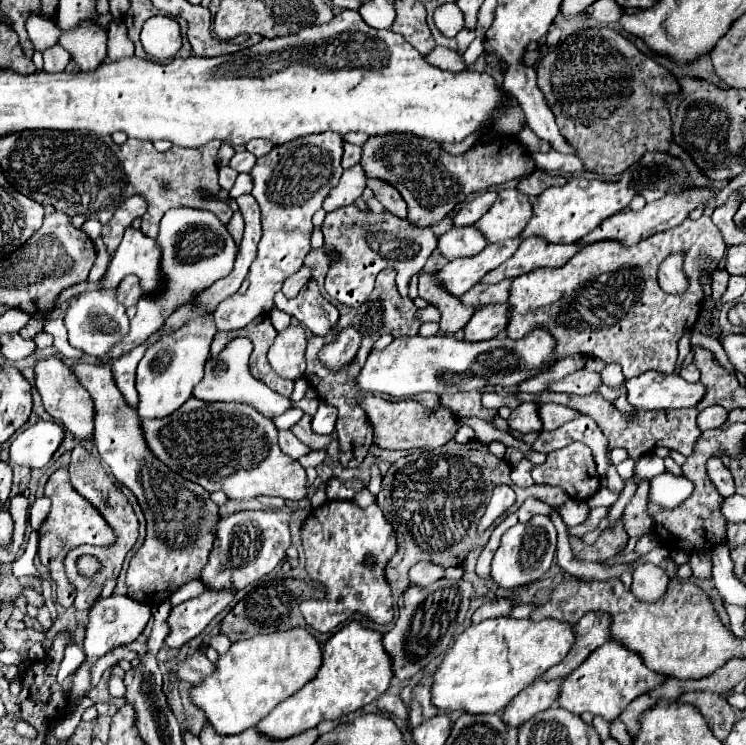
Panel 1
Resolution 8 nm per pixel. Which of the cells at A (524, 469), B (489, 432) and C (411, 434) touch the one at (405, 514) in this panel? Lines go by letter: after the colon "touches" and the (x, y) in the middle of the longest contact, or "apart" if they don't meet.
A: touches (510, 476)
B: touches (481, 441)
C: touches (430, 449)

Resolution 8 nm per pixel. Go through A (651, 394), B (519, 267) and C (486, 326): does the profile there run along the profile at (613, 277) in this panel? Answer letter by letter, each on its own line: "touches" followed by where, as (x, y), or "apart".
A: touches (651, 369)
B: touches (548, 267)
C: touches (508, 318)

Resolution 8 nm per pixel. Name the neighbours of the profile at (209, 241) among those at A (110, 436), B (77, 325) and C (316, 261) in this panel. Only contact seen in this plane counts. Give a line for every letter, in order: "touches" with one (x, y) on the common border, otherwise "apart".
A: touches (102, 365)
B: touches (116, 342)
C: apart

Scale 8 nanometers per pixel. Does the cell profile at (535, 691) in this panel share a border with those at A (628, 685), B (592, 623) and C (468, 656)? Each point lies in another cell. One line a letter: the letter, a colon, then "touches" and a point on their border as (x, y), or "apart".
A: touches (558, 691)
B: touches (550, 680)
C: touches (518, 693)

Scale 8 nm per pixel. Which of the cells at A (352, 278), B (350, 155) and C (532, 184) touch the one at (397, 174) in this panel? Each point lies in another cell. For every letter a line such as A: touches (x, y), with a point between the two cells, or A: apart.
A: touches (416, 224)
B: touches (361, 154)
C: touches (527, 175)

